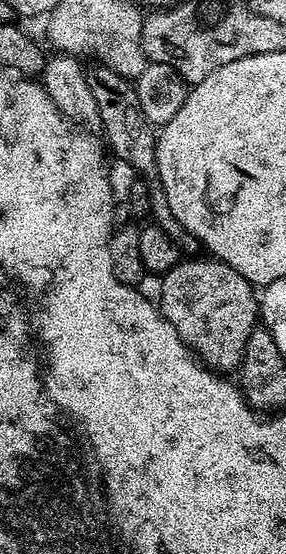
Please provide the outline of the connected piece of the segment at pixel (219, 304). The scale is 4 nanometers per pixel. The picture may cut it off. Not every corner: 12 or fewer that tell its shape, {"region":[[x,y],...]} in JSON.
{"region":[[180,259],[157,307],[208,369],[231,374],[257,327],[233,266]]}

